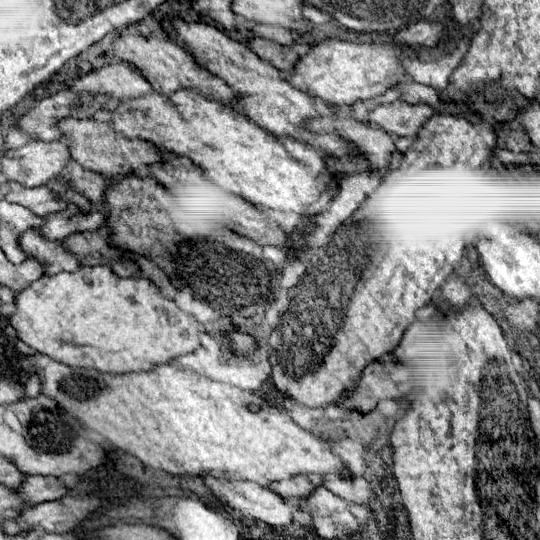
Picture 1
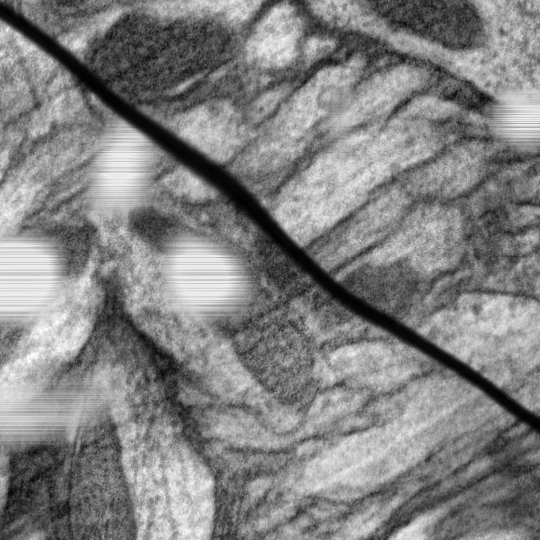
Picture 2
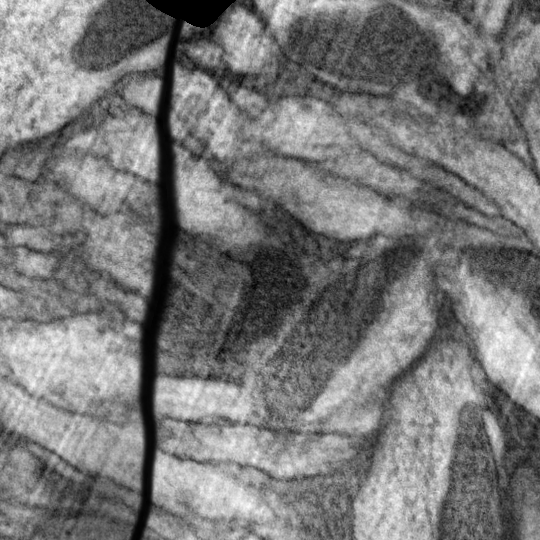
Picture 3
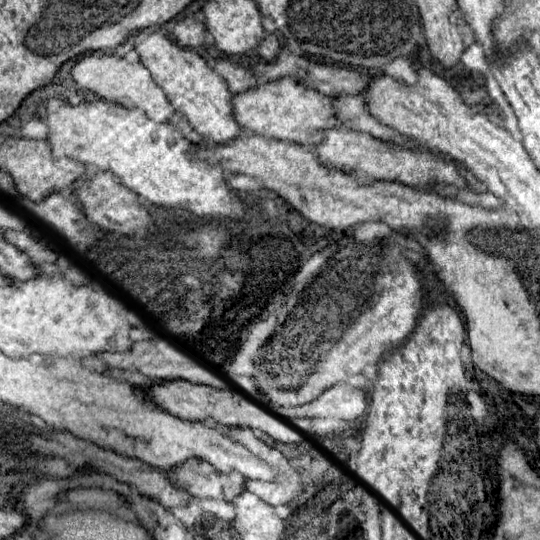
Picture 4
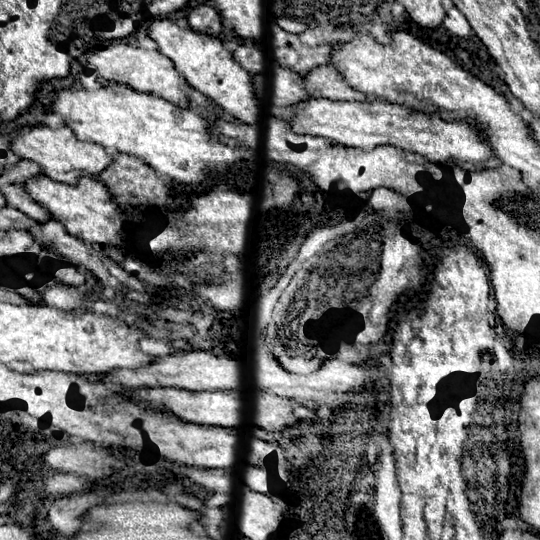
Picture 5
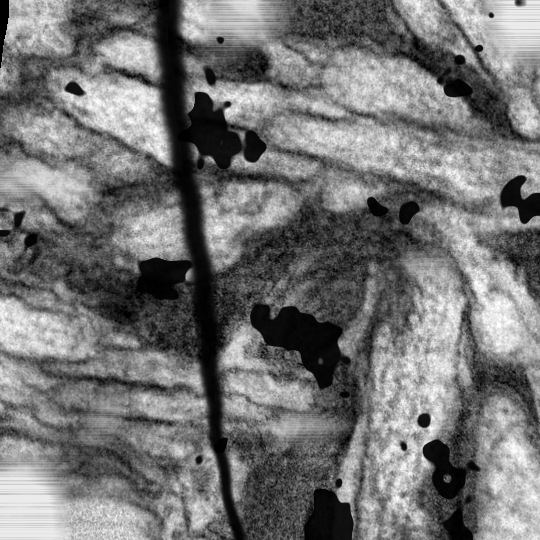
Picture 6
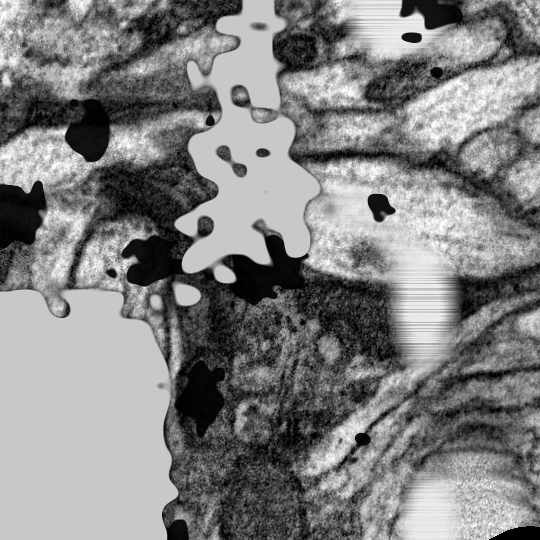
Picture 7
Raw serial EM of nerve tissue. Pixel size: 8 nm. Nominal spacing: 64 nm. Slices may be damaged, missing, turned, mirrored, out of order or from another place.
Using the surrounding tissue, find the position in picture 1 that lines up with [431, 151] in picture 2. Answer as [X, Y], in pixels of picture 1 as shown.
[113, 123]

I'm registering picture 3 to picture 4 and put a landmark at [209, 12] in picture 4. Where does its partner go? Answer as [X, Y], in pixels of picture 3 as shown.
[216, 30]

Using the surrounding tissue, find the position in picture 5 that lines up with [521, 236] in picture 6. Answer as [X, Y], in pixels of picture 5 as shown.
[536, 200]

